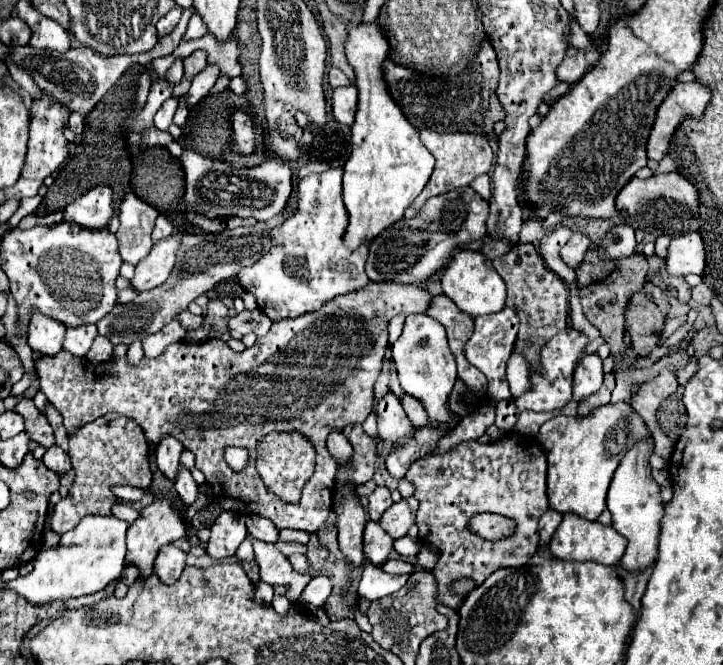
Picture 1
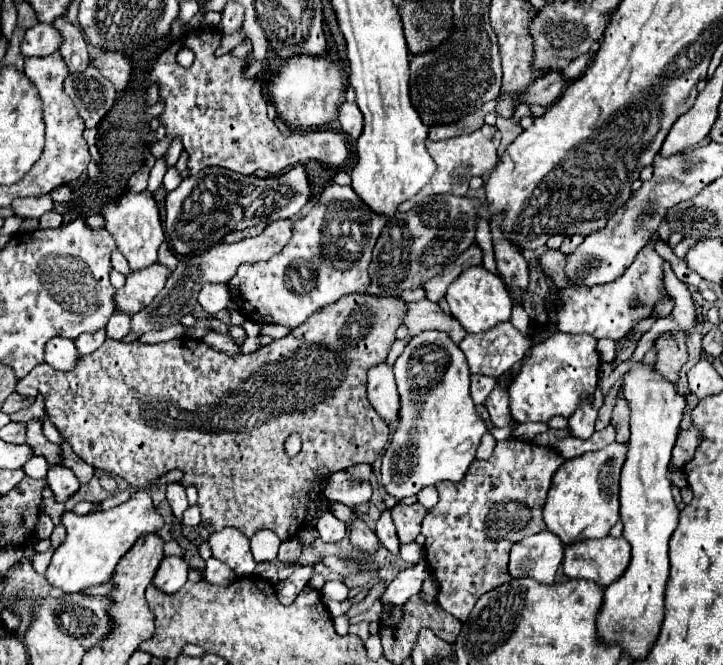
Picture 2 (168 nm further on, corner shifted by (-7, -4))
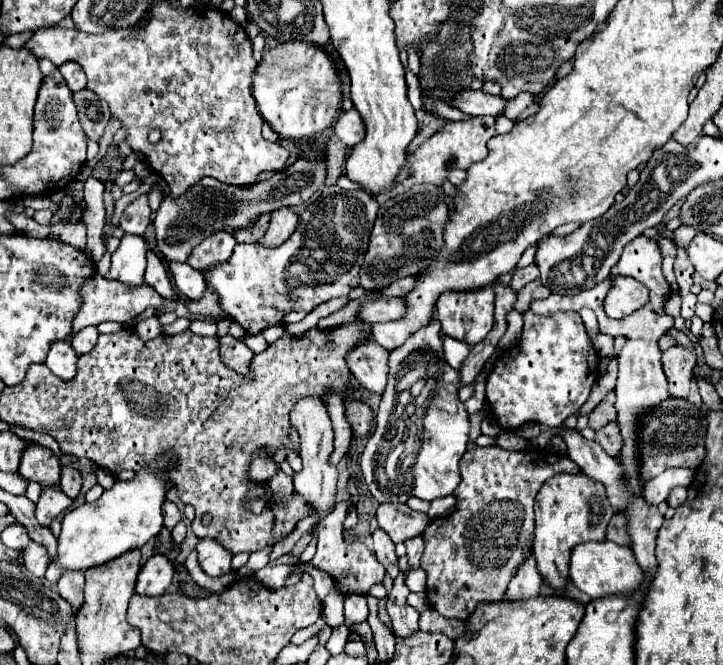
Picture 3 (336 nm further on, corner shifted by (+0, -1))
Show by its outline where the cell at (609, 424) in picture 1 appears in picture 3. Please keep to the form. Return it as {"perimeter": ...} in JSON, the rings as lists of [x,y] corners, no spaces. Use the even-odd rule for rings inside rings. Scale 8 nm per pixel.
{"perimeter":[[[560,473],[558,479],[550,479],[546,485],[542,485],[534,501],[534,511],[536,535],[532,551],[536,555],[538,569],[554,589],[562,589],[568,581],[568,561],[572,547],[586,541],[604,541],[614,509],[602,483],[594,479],[570,479],[570,475]]]}

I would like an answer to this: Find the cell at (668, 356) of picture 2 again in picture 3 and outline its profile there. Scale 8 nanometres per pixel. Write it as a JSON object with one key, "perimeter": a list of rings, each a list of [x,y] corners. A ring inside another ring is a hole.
{"perimeter":[[[670,347],[662,351],[662,365],[668,377],[668,389],[674,397],[688,395],[694,363],[696,363],[696,355],[682,347]]]}

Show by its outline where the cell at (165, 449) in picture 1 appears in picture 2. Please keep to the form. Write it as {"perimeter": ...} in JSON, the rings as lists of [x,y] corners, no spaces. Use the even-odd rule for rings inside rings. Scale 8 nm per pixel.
{"perimeter":[[[177,482],[167,484],[167,502],[175,514],[177,520],[183,518],[183,512],[187,510],[187,496],[185,496],[185,488],[181,488]]]}

